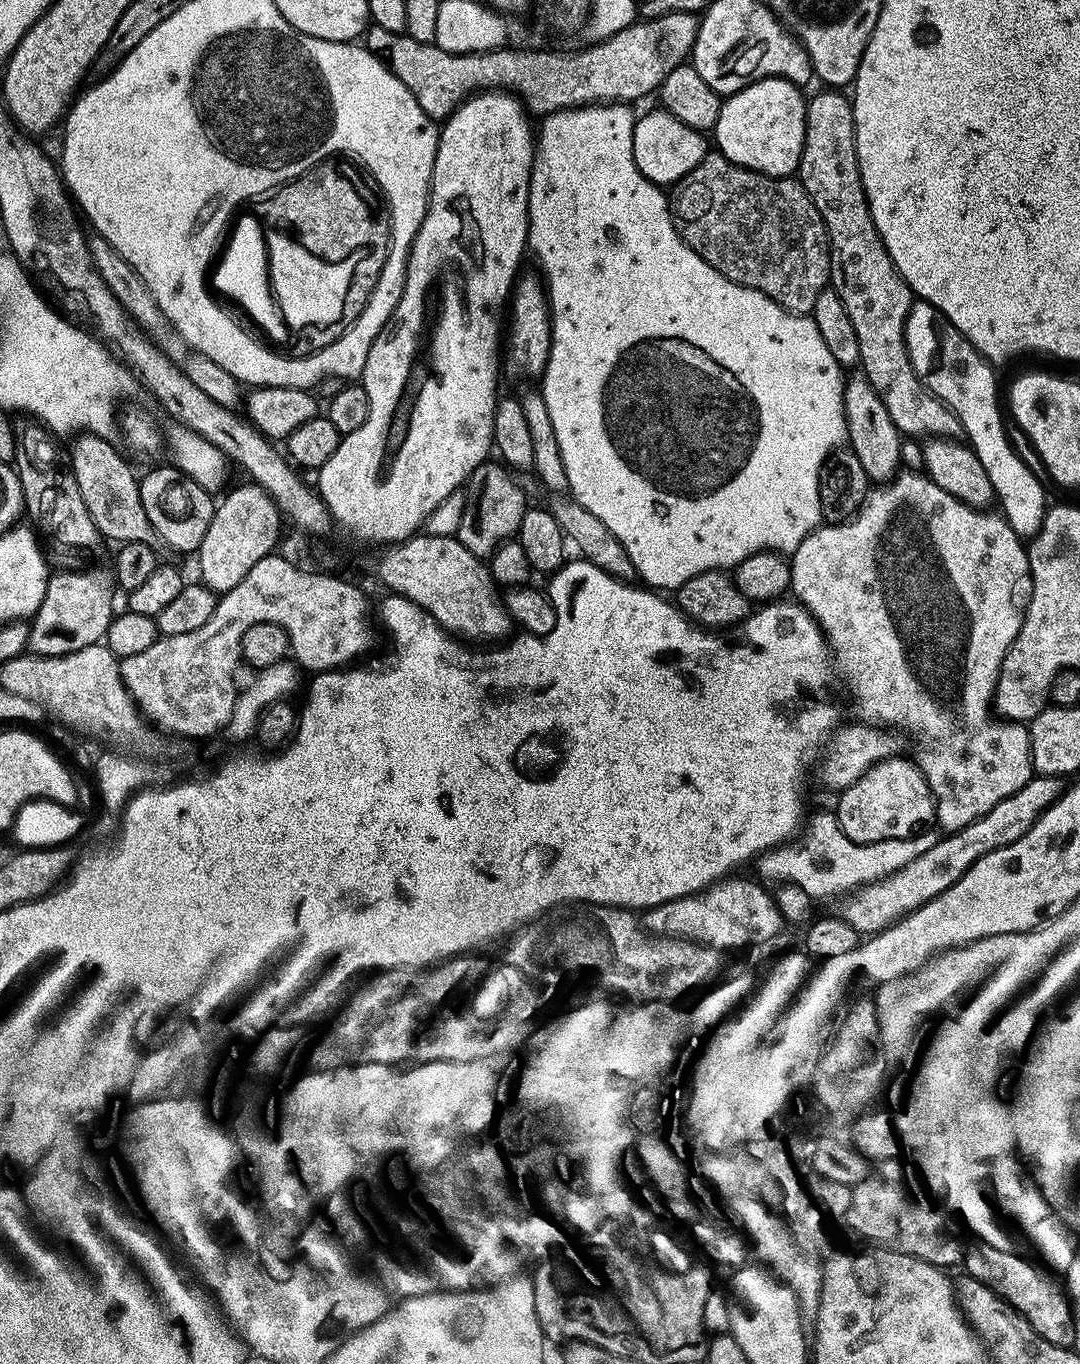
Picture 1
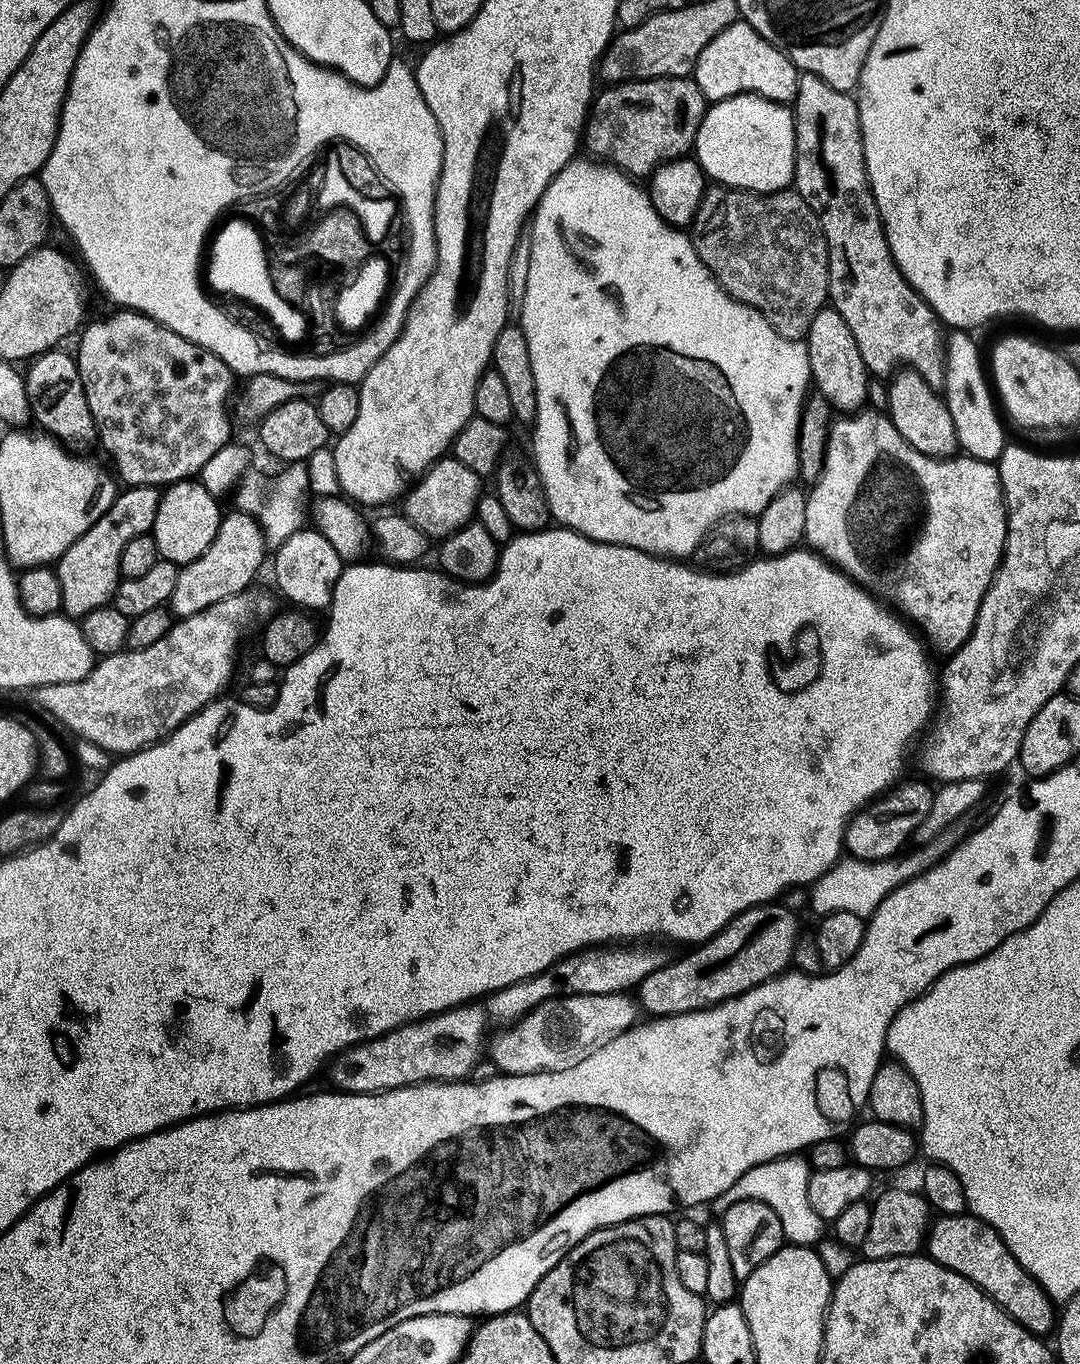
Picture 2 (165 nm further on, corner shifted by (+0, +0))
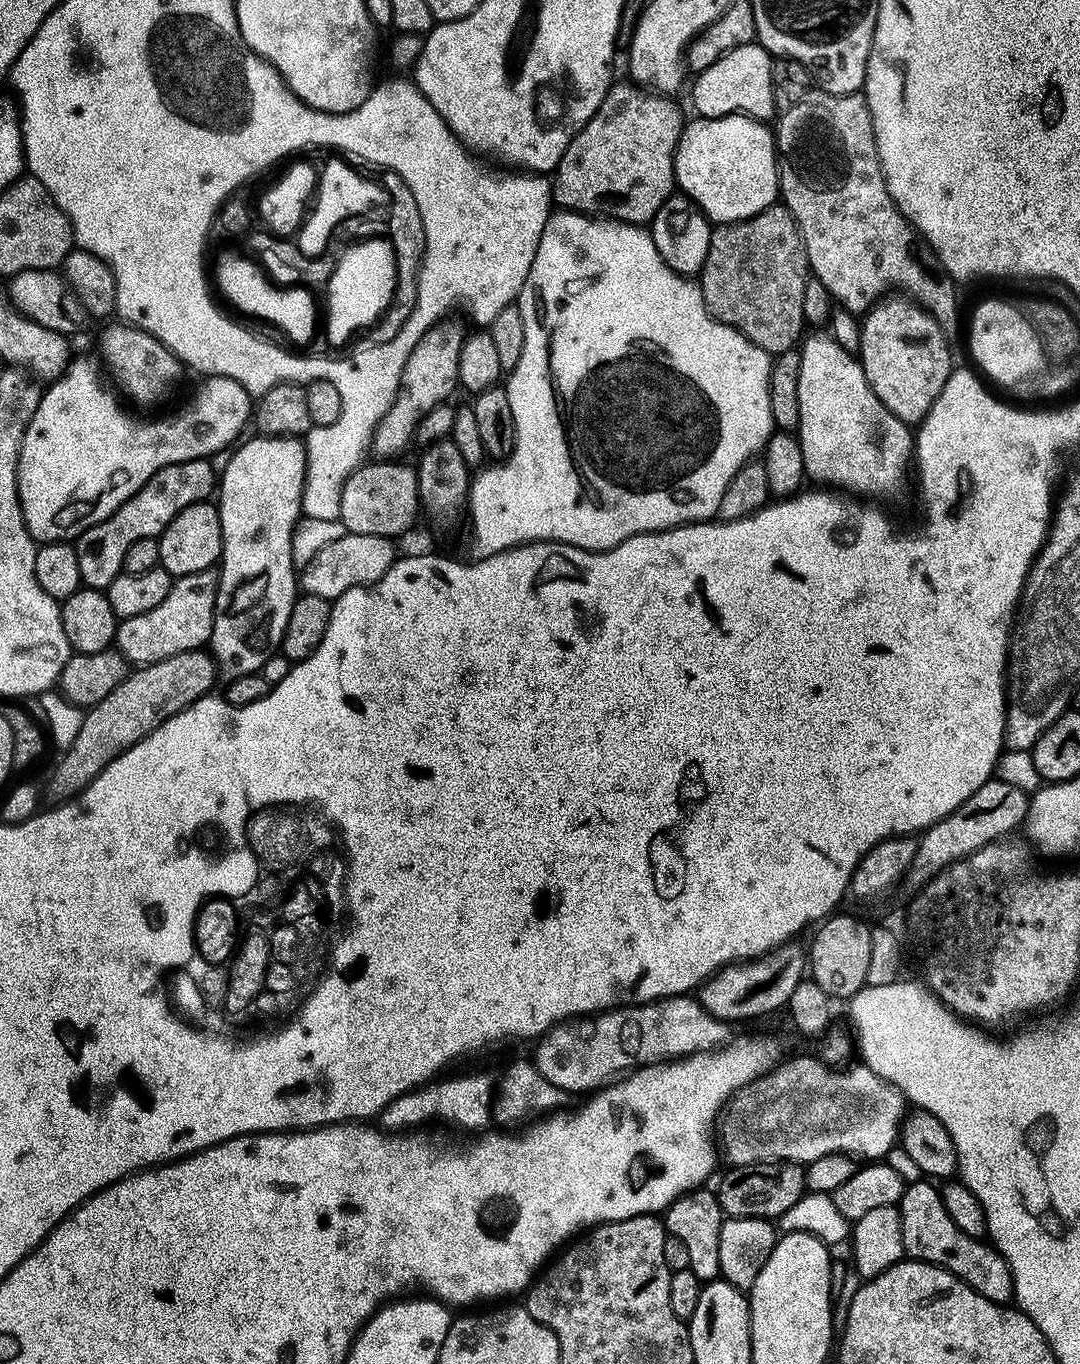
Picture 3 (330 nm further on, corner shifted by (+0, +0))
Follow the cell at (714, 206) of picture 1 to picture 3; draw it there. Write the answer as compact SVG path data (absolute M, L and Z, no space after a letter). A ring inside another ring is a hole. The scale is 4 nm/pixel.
M777 202L750 218L739 220L737 224L719 225L718 235L710 238L698 283L703 304L714 319L720 324L737 328L747 340L754 342L754 346L766 346L769 354L779 354L793 351L805 335L802 298L806 295L806 282L809 278L804 236L792 211L785 208L783 203Z

